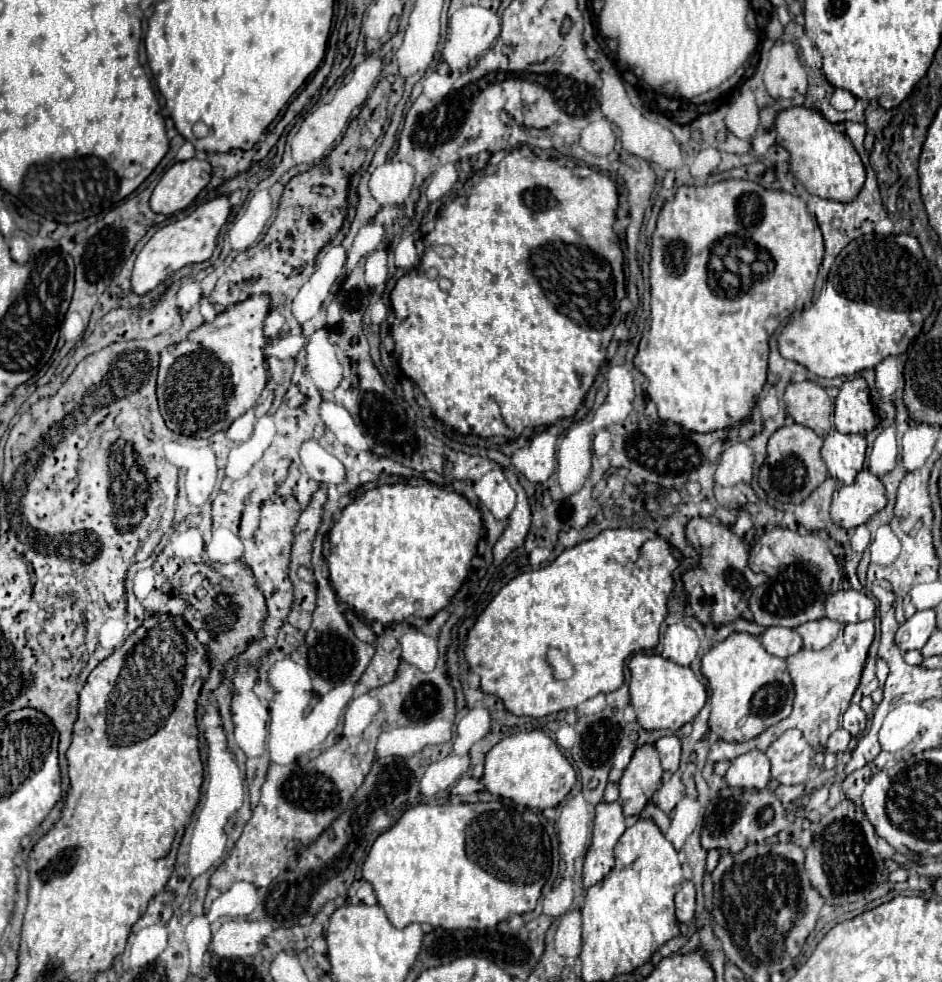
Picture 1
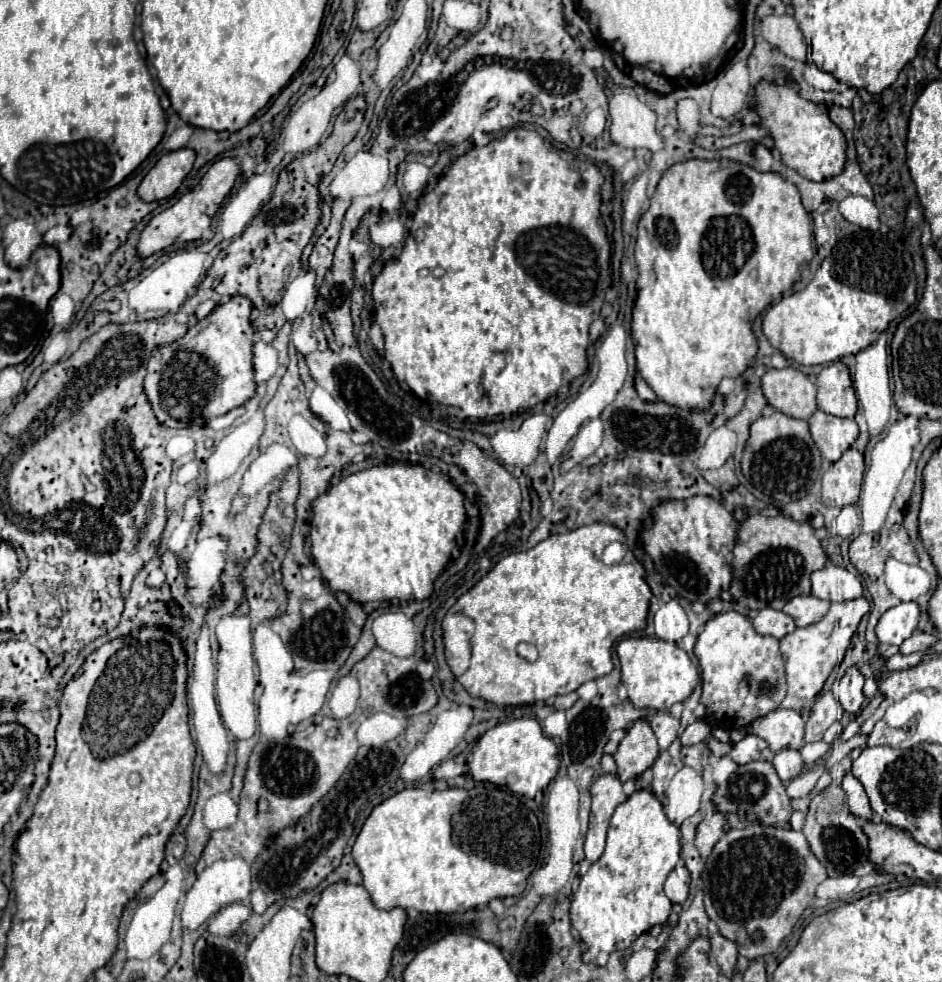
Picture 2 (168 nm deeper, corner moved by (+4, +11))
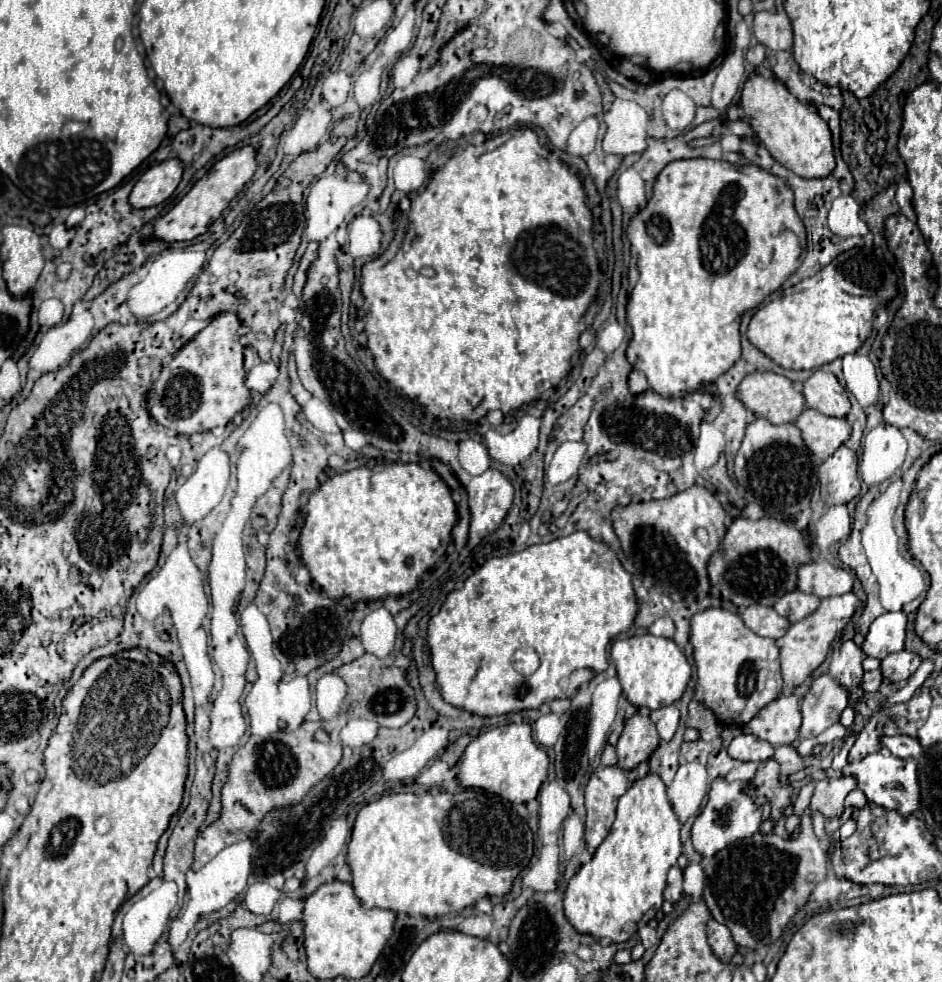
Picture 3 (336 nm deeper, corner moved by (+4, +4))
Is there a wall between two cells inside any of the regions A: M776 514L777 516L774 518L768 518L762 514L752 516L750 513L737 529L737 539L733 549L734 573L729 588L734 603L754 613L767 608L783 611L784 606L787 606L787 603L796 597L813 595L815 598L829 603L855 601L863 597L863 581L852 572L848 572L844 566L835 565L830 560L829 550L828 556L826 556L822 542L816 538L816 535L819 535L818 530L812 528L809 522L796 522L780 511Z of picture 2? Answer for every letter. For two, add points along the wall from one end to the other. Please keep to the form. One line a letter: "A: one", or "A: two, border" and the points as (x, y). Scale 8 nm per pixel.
A: two, border (830, 560), (810, 576), (812, 594)

